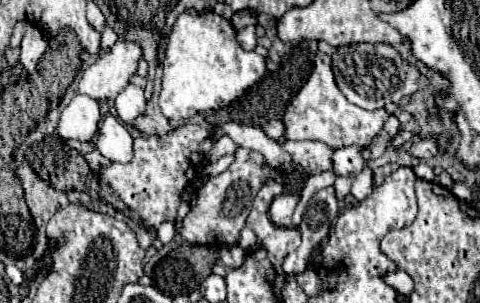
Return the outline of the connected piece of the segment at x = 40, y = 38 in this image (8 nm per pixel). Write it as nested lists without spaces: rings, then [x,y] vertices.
[[[28,22],[28,28],[26,28],[26,34],[22,38],[22,46],[20,48],[22,48],[20,64],[24,66],[24,72],[30,74],[30,72],[34,72],[40,56],[48,48],[48,38],[46,38],[44,30],[38,24]]]

